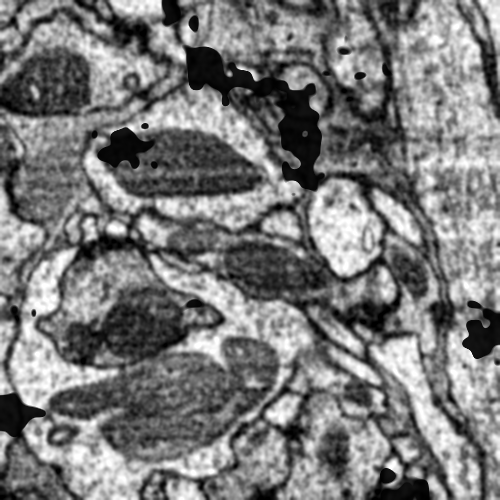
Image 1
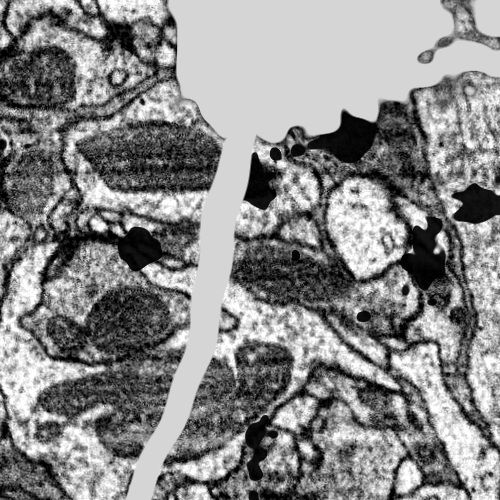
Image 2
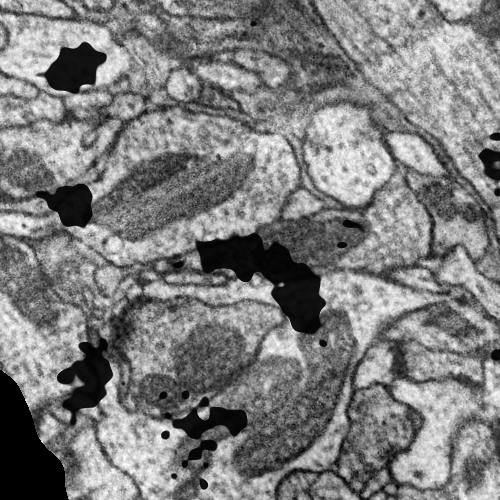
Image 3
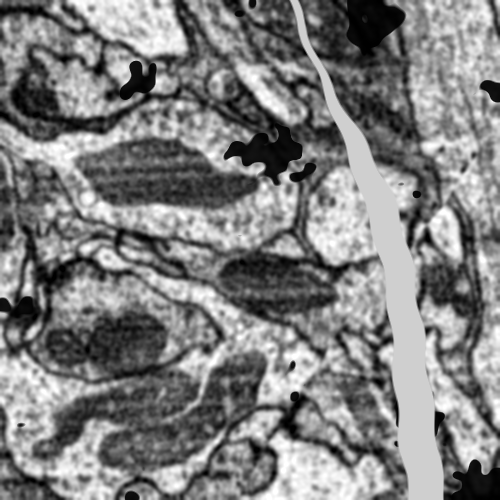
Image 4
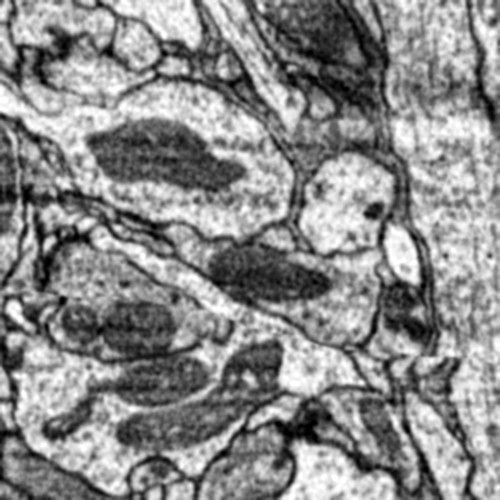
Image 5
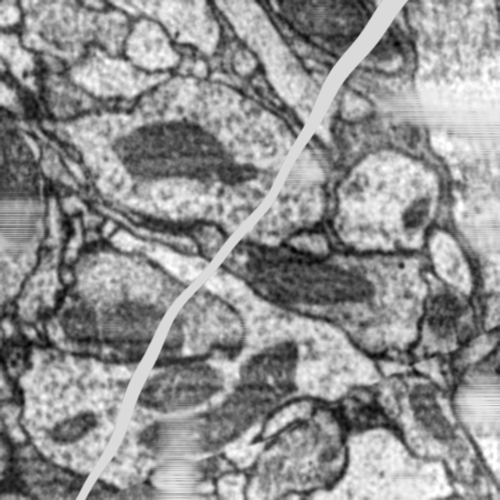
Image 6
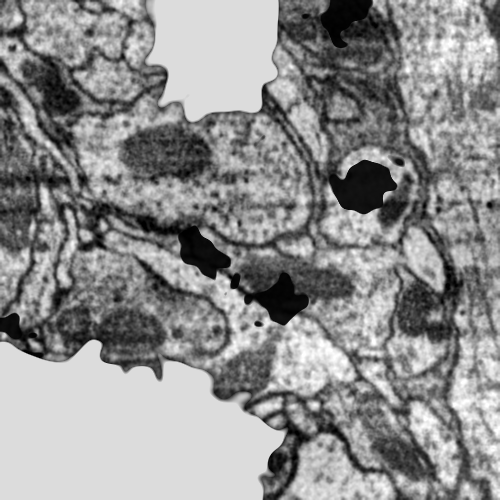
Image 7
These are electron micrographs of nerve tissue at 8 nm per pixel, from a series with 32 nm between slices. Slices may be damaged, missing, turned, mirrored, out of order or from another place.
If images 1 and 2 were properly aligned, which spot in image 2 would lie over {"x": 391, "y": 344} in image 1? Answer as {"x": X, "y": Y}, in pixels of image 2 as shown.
{"x": 410, "y": 349}

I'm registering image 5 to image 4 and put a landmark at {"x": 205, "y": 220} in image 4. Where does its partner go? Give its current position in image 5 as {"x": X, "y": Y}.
{"x": 199, "y": 204}

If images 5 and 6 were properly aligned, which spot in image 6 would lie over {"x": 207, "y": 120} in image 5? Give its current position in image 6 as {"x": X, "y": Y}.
{"x": 225, "y": 119}

